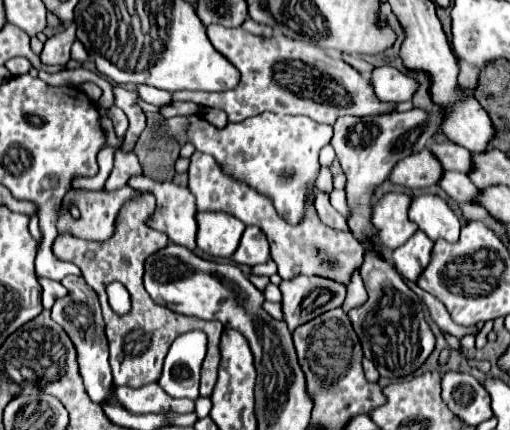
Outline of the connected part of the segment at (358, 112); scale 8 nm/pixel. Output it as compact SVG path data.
M211 24L207 26L207 36L213 44L213 48L223 54L241 74L241 80L237 84L237 88L233 88L231 92L191 92L191 90L183 90L173 94L175 100L183 100L183 102L195 102L199 106L205 108L219 108L225 110L231 122L241 122L245 118L263 114L263 112L279 112L279 114L303 114L309 116L311 120L319 122L319 124L335 124L335 120L339 116L369 116L369 114L389 114L395 104L383 104L375 98L375 92L369 84L369 80L365 80L357 70L353 70L349 64L345 64L343 60L335 60L329 58L317 44L311 42L299 42L299 40L291 40L279 32L275 32L271 38L263 38L263 36L255 36L245 32L243 28L219 28L219 24Z

